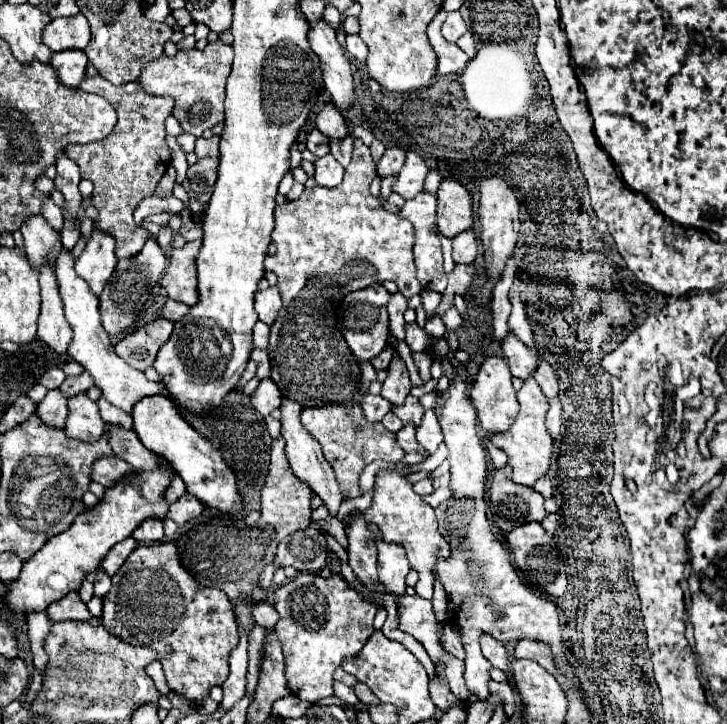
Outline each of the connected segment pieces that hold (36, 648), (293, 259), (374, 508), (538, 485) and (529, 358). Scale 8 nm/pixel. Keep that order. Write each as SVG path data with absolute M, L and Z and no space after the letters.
M38 611L38 613L28 613L28 637L30 637L30 647L32 647L32 657L34 657L34 667L44 671L48 657L44 651L44 639L52 627L52 621L48 619L46 611Z
M354 137L354 159L344 171L344 181L334 187L314 187L306 189L300 199L286 201L274 211L276 227L272 231L272 241L276 243L276 253L266 259L266 269L278 275L278 289L282 295L282 309L270 327L268 337L268 357L270 357L270 379L282 391L282 397L300 401L302 407L324 407L330 403L354 403L360 385L360 365L344 341L338 325L336 307L350 291L366 289L374 283L394 281L404 297L412 297L422 291L416 279L416 265L412 257L414 227L400 215L384 209L384 205L374 199L368 185L376 177L374 161L370 149Z
M378 471L372 505L362 513L368 523L376 523L380 527L384 541L400 543L406 549L410 567L418 571L418 577L420 577L416 583L416 593L424 599L432 599L432 587L434 587L432 567L436 565L436 559L444 559L444 555L448 555L448 543L438 533L434 509L426 505L420 495L414 493L412 483L406 477L394 471Z
M542 477L536 481L533 486L534 490L540 493L545 499L553 497L554 490L550 480L546 477Z
M508 333L508 337L502 341L502 349L504 349L504 357L506 357L508 365L510 365L512 375L526 381L536 371L536 367L540 363L538 353L534 349L528 349L512 333Z

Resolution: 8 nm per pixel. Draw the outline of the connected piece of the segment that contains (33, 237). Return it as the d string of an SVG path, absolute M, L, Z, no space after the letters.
M30 213L20 227L20 233L24 237L26 255L32 259L34 267L44 263L44 259L52 259L52 265L56 263L56 255L62 249L60 235L48 225L42 213Z

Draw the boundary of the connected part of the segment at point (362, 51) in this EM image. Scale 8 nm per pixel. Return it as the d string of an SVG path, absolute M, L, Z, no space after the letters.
M348 35L346 37L346 51L360 63L366 61L366 55L368 55L368 49L364 45L364 41L358 37L358 35Z

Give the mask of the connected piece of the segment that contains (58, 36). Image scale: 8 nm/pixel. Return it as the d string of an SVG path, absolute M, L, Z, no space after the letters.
M80 13L76 17L60 17L46 25L44 43L50 51L66 51L66 49L84 49L90 43L90 25L88 19Z

